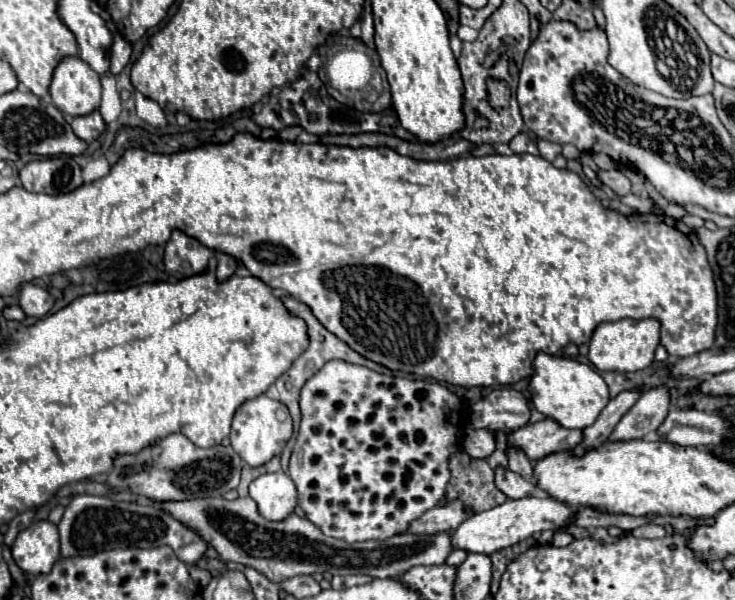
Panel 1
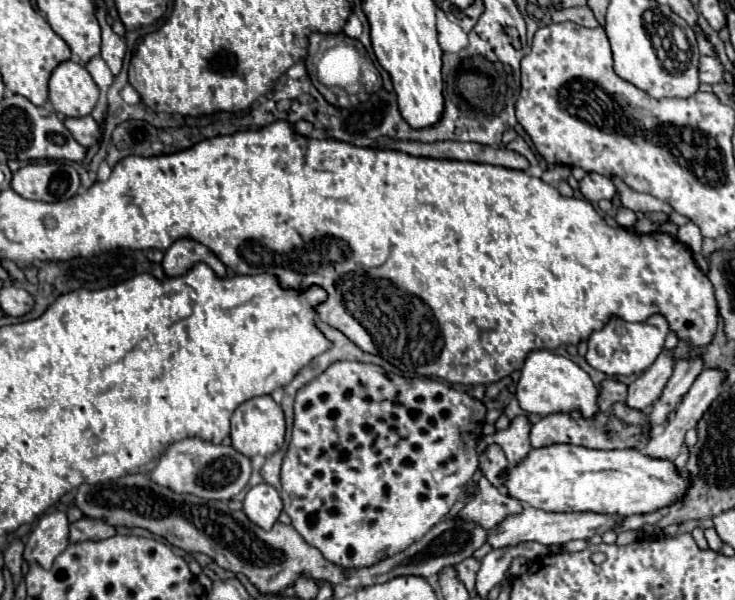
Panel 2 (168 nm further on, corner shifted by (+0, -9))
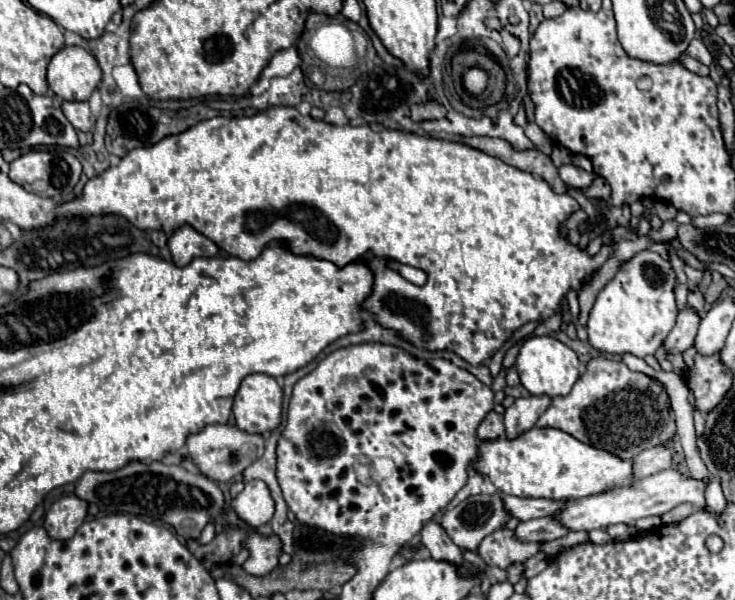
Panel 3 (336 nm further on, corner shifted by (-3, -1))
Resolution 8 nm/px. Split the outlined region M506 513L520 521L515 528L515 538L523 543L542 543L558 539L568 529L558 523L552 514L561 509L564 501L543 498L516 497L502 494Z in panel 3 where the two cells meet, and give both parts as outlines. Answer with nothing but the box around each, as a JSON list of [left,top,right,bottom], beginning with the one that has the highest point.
[[502,494,564,521],[514,516,568,543]]

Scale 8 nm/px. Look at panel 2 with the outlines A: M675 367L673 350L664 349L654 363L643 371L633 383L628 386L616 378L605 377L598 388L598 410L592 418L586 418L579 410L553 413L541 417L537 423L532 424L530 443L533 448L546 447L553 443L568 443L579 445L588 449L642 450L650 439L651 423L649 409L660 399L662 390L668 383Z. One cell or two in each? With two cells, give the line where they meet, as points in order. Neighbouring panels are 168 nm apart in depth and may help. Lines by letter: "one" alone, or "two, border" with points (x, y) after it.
A: two, border (628, 386), (625, 402), (633, 408), (647, 411)

